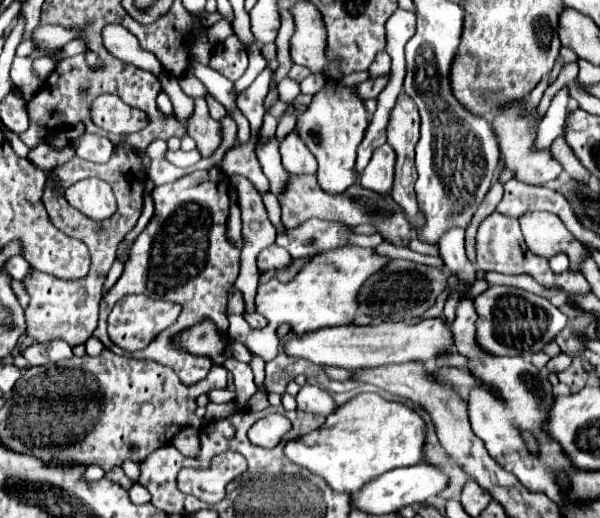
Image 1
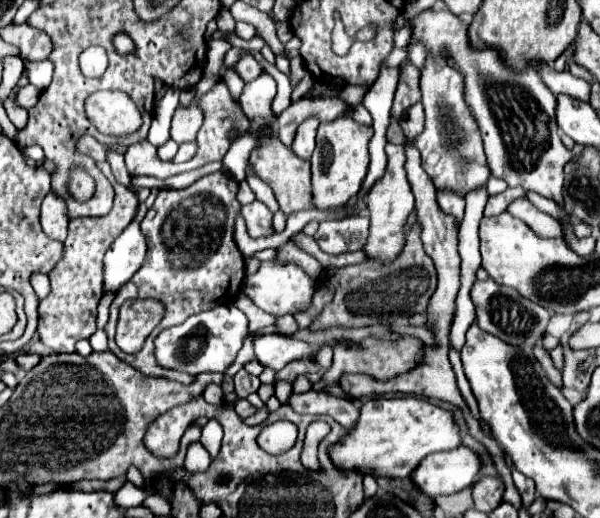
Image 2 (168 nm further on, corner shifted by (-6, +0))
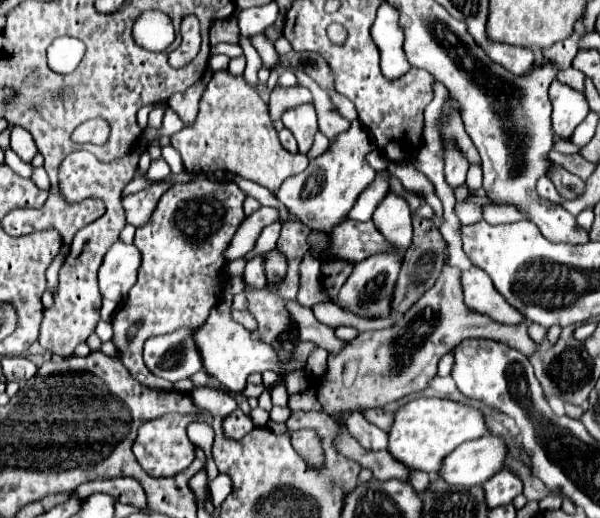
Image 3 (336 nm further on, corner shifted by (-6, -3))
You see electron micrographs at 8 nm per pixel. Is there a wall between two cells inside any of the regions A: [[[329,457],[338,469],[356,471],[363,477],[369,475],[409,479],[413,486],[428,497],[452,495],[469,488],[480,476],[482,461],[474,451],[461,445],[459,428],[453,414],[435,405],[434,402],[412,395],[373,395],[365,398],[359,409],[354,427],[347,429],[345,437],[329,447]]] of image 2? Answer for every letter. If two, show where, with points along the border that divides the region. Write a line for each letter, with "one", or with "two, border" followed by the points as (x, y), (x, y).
A: two, border (460, 445), (452, 449), (429, 453), (408, 476), (409, 478)

